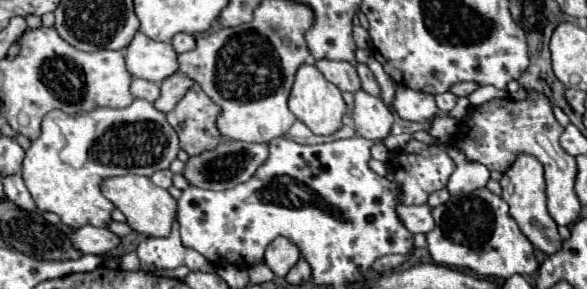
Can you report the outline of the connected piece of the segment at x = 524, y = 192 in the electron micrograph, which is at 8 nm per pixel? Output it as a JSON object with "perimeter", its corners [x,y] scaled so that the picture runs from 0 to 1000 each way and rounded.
{"perimeter":[[[882,540],[872,581],[855,616],[855,685],[869,713],[869,754],[879,761],[889,810],[906,837],[906,851],[927,879],[944,879],[954,865],[957,830],[951,810],[951,782],[930,727],[930,671],[927,671],[927,588],[923,567],[910,540]]]}

